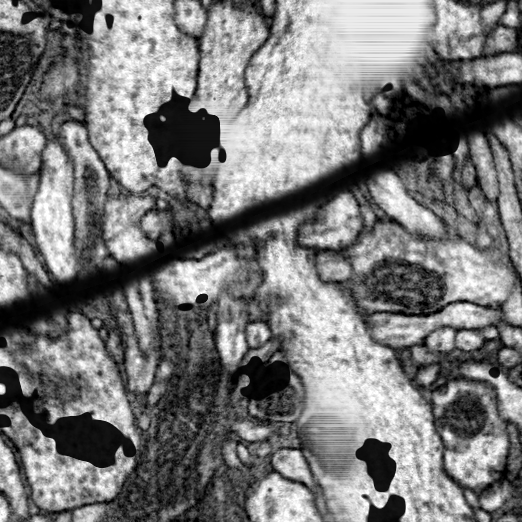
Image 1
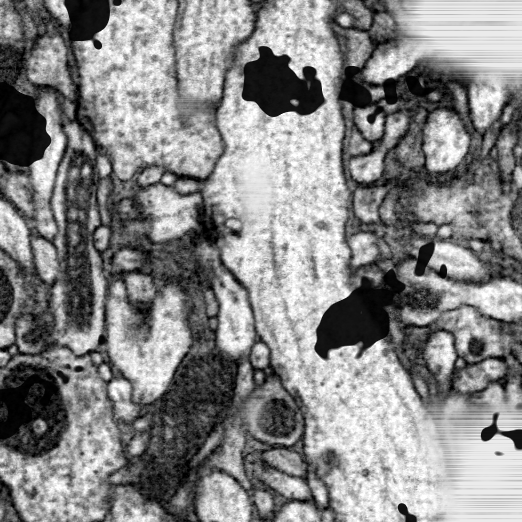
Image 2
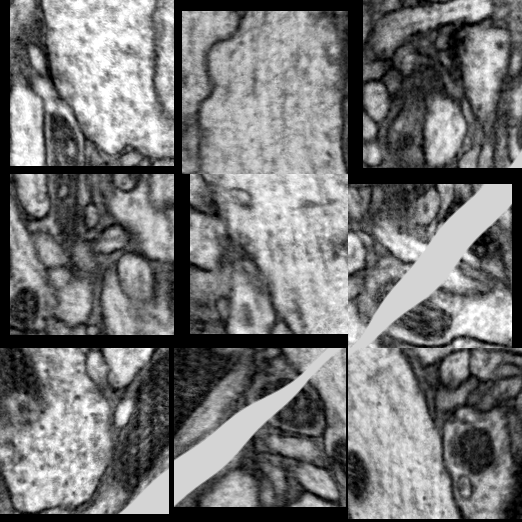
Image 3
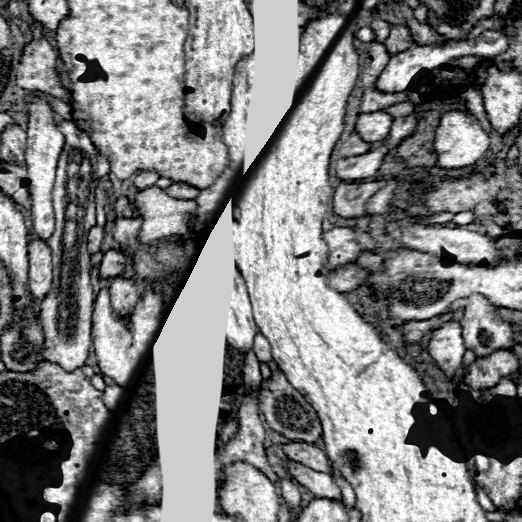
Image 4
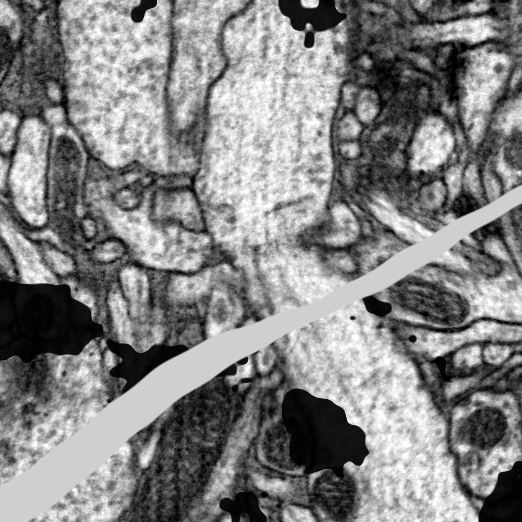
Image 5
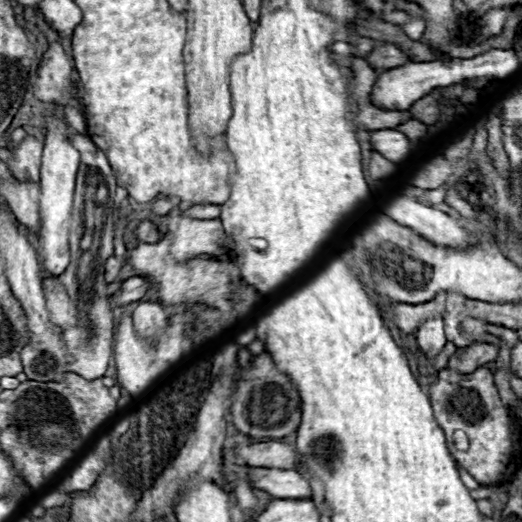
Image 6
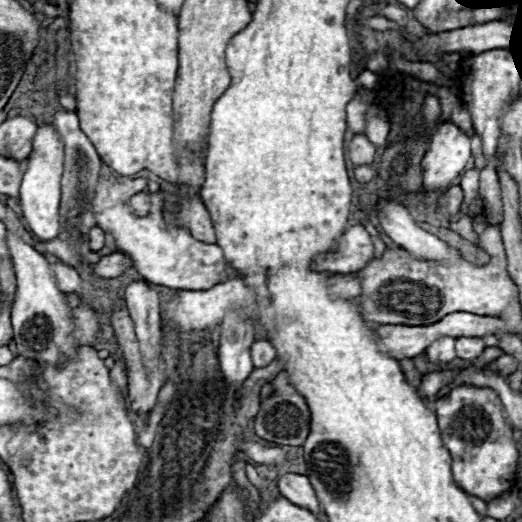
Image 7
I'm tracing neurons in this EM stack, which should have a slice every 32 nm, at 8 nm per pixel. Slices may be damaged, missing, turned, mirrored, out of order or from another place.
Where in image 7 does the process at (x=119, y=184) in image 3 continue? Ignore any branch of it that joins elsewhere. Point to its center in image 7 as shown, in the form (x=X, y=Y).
(x=141, y=204)

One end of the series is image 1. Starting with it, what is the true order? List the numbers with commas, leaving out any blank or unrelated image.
1, 7, 5, 3, 6, 4, 2

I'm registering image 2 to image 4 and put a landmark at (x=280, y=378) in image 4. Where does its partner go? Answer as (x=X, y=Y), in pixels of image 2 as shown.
(x=274, y=383)

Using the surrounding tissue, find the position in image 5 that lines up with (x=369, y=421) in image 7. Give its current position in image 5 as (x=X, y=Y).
(x=377, y=437)

